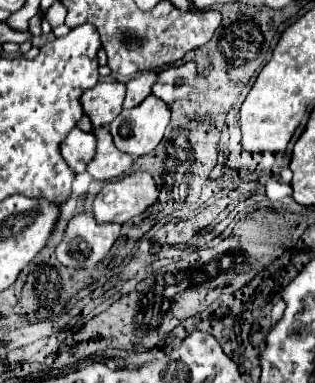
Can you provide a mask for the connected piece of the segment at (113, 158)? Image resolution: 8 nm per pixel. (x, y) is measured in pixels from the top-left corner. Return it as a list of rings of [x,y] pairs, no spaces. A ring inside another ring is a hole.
[[[98,127],[94,129],[94,133],[98,139],[98,151],[94,159],[88,163],[86,171],[98,181],[118,179],[124,173],[128,173],[128,169],[132,167],[132,157],[114,147],[108,127]]]

